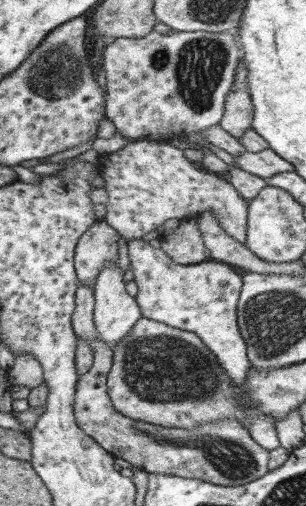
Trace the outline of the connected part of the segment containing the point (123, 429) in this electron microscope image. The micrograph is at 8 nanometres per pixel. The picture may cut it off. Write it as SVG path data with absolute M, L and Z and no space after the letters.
M82 284L76 294L77 308L73 313L73 326L78 338L84 337L91 340L91 345L96 356L93 368L87 374L80 377L79 387L76 394L76 417L77 422L85 432L89 433L103 448L113 453L113 456L139 467L146 473L171 475L184 477L185 479L196 479L209 481L210 484L223 487L237 487L248 484L258 477L264 476L267 470L268 451L259 446L248 433L247 428L236 420L222 418L213 422L203 422L195 428L165 428L156 424L149 424L144 420L133 420L115 409L111 394L108 392L108 378L113 366L113 349L108 343L100 338L94 321L94 310L96 307L96 296L93 286Z

